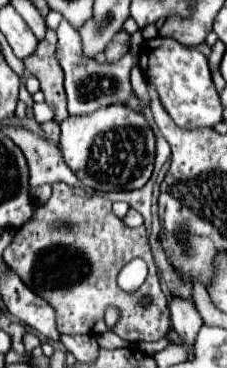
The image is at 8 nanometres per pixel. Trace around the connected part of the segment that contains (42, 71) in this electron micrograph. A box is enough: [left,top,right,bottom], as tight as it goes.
[24,28,68,122]

